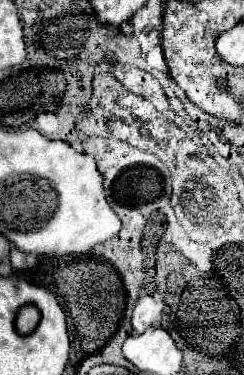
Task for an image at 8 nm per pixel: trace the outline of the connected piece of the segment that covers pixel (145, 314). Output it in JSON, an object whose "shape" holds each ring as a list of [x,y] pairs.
{"shape":[[[150,295],[140,297],[134,307],[134,315],[132,315],[134,333],[144,333],[148,327],[152,327],[158,321],[162,309],[164,309],[164,303],[154,301],[154,297]]]}

